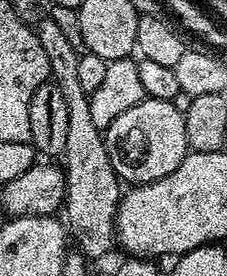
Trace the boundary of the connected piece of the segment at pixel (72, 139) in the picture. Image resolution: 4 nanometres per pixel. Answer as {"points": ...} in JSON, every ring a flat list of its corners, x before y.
{"points":[[45,16,35,22,35,33,43,52,47,52,47,64,51,81,63,92,63,101,67,104,67,144,63,155,65,172,65,200,63,203,63,222,67,227,68,237,86,259,101,258,109,249,114,249,117,229,117,206,121,203,122,183,115,168,107,156,103,131,95,128,91,120,89,96,79,85,77,66,79,51,71,48,64,38,59,24,52,16]]}

